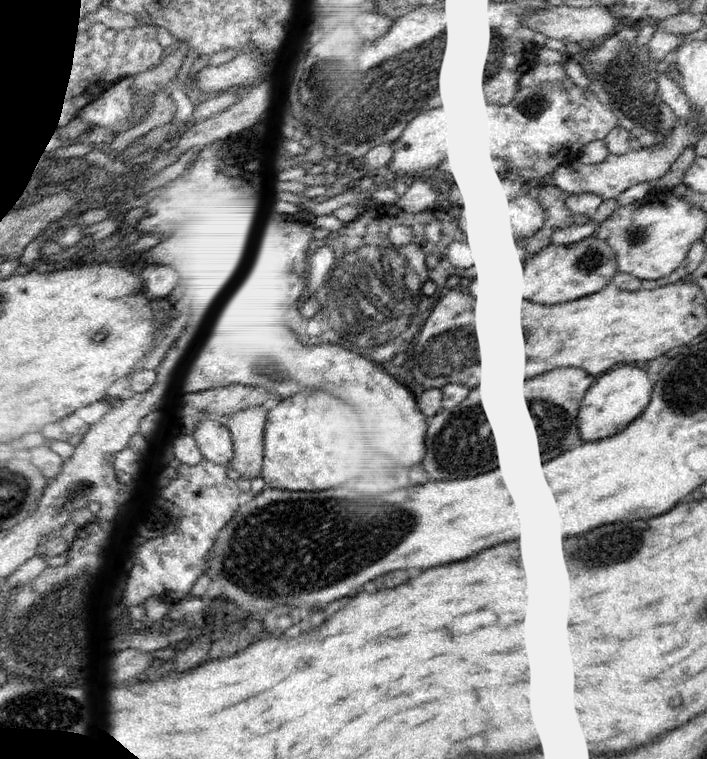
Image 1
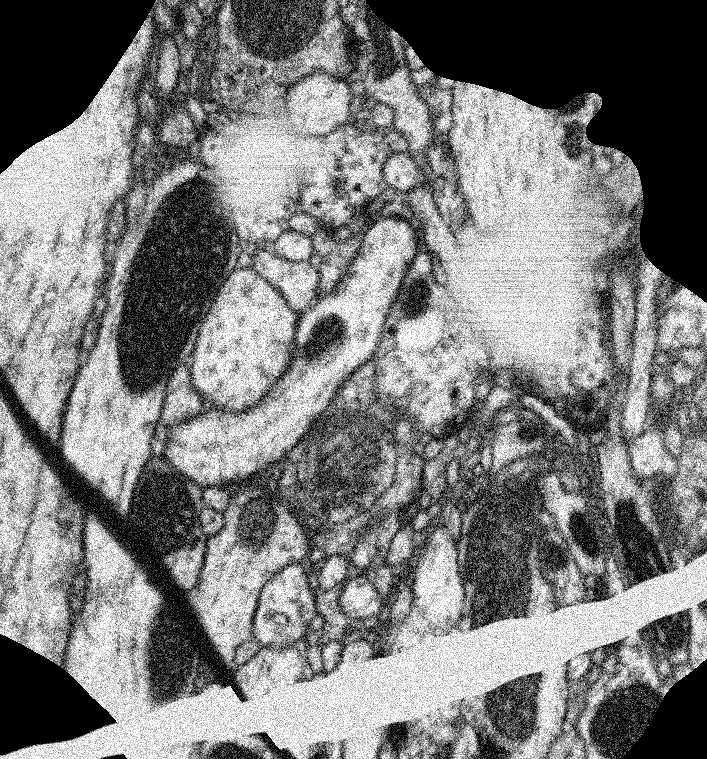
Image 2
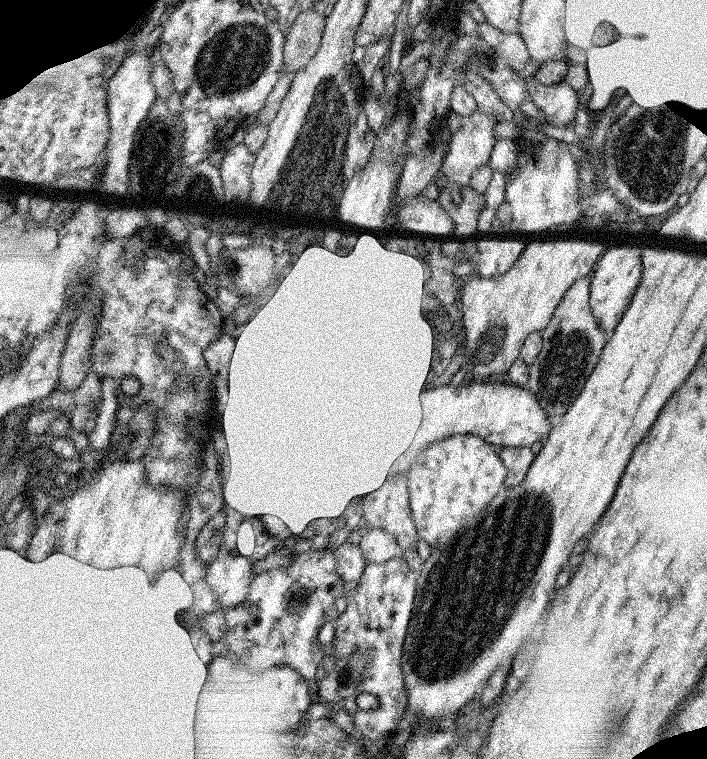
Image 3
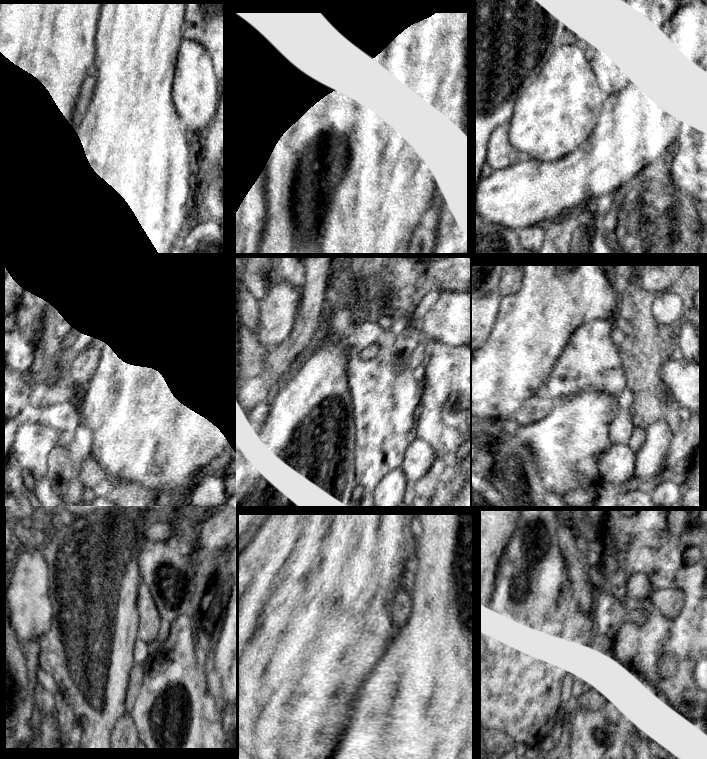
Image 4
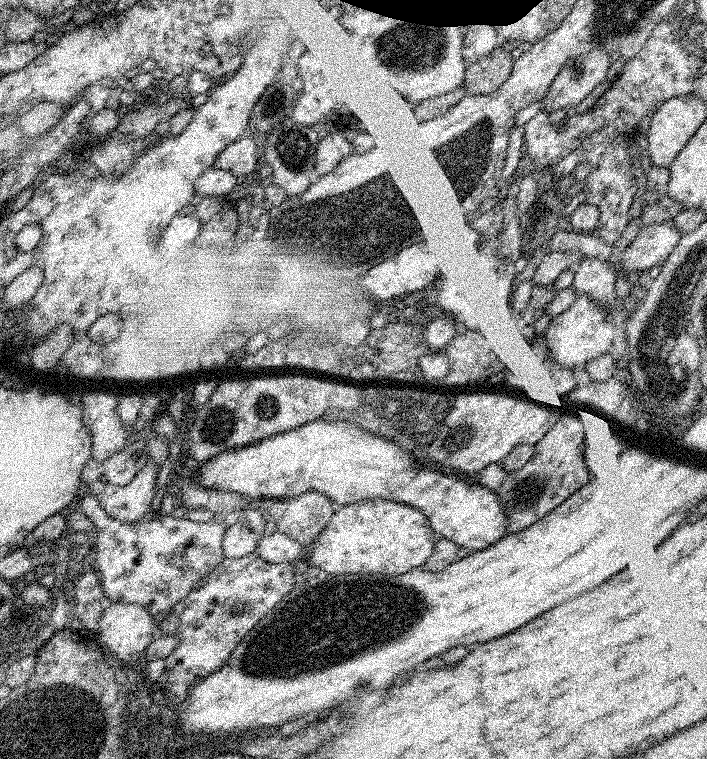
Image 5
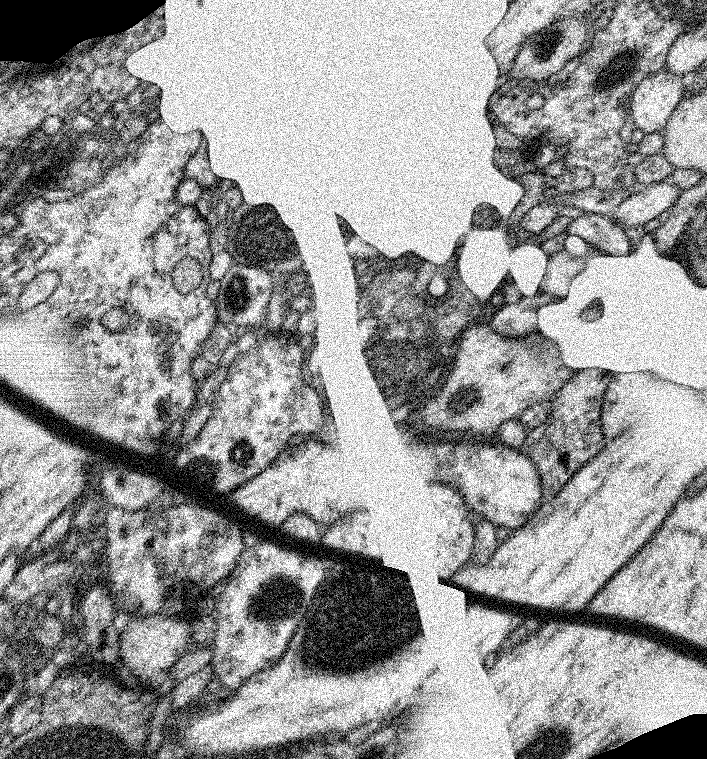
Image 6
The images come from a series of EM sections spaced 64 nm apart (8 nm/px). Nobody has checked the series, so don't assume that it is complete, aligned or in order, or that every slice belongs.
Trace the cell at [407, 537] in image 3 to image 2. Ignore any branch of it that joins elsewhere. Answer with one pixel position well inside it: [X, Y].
[295, 280]

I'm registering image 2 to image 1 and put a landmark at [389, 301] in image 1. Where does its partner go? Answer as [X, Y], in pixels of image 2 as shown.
[331, 485]

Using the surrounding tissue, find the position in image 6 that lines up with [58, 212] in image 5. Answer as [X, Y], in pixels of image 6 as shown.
[54, 227]

